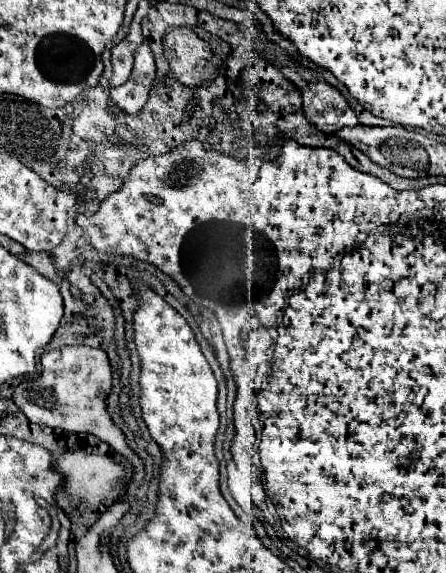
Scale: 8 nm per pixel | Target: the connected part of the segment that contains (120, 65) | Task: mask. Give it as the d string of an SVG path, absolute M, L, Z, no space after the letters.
M121 41L111 49L111 63L113 63L113 75L109 79L111 87L121 85L123 81L127 81L129 73L131 73L131 61L133 61L133 51L129 51L129 41Z

